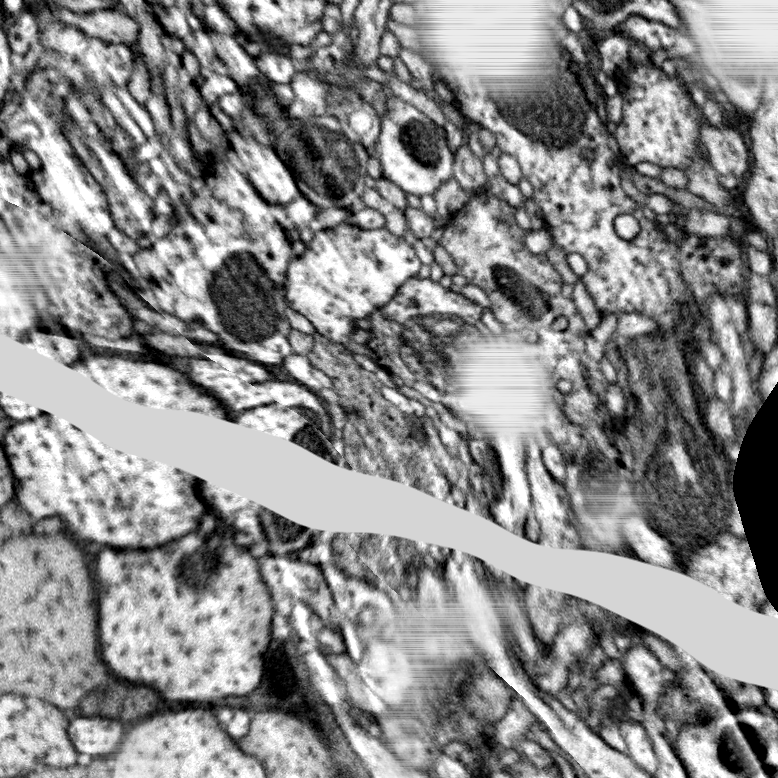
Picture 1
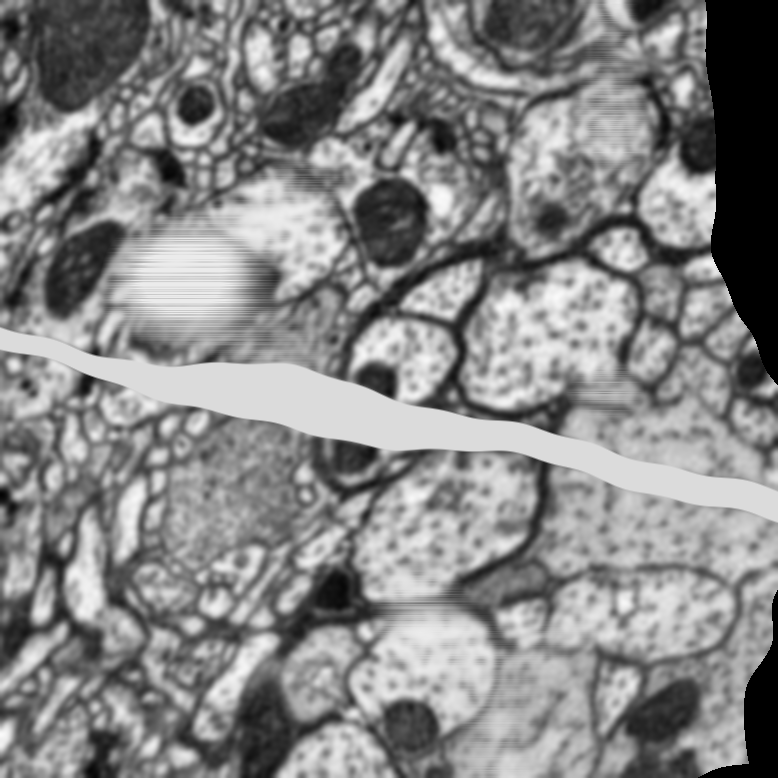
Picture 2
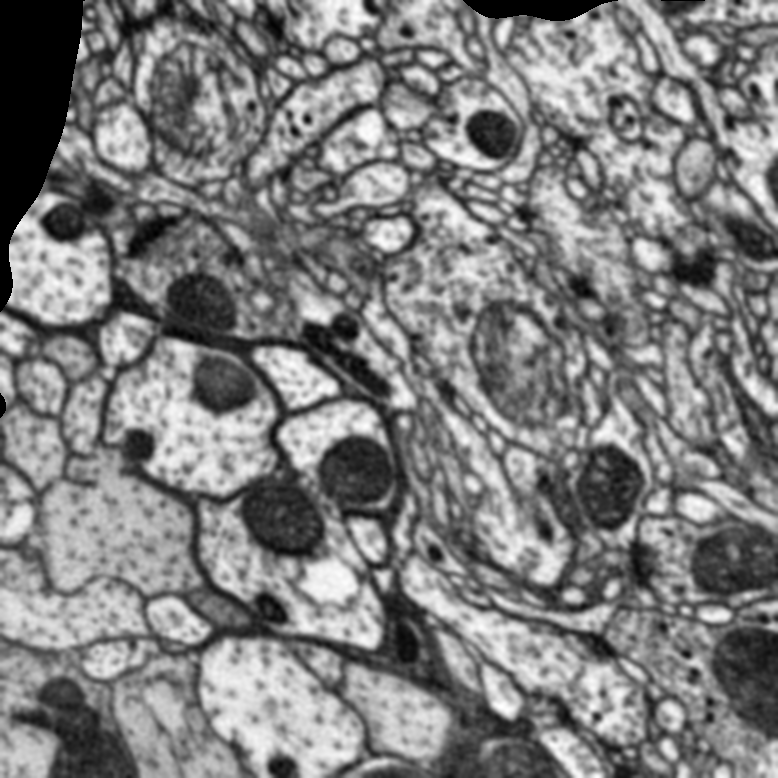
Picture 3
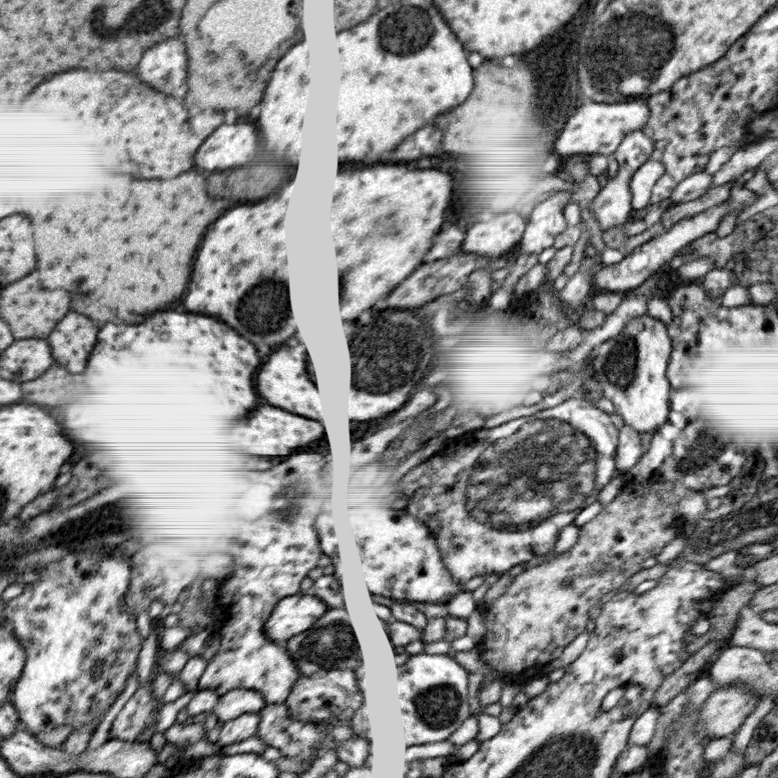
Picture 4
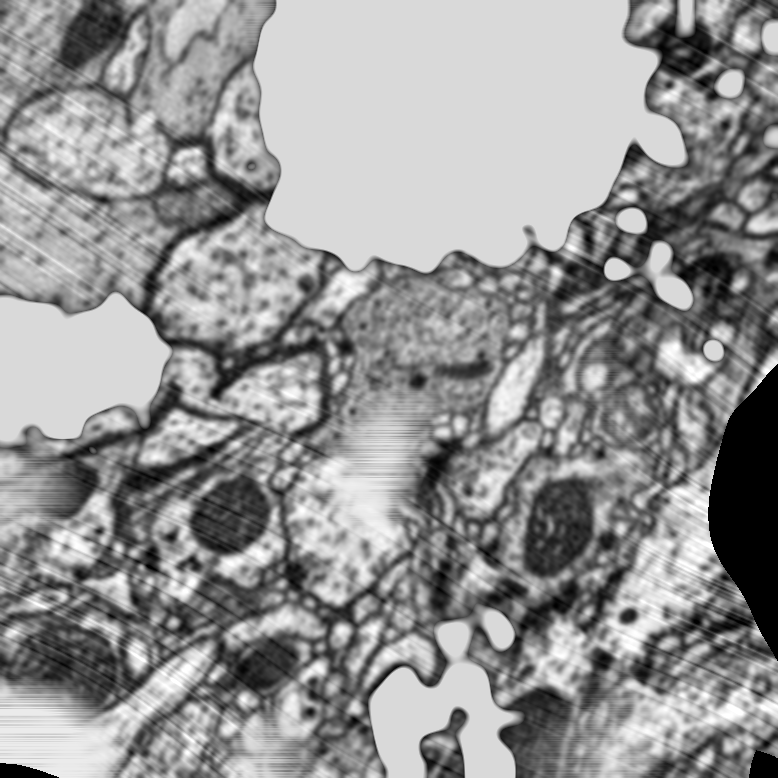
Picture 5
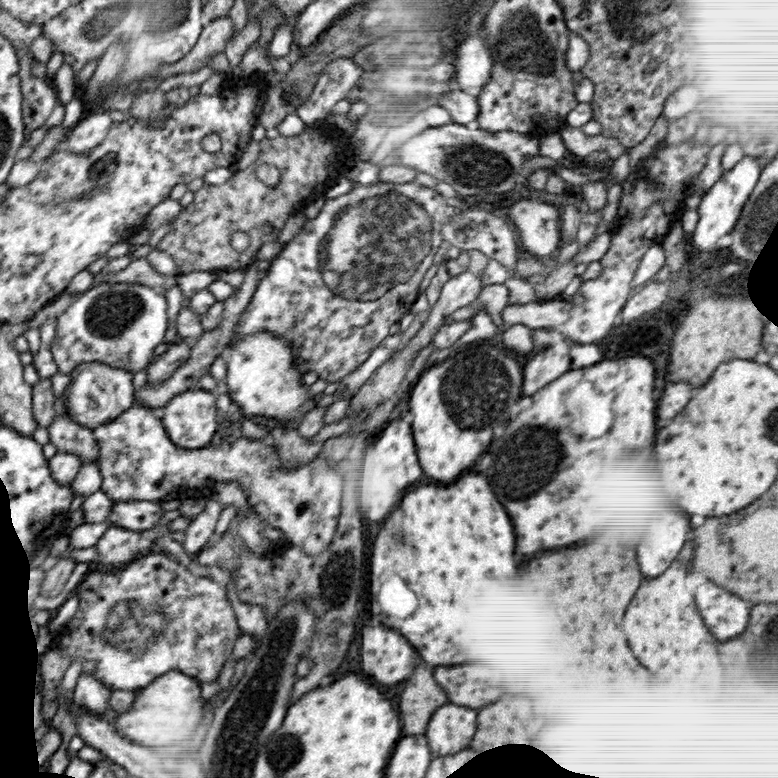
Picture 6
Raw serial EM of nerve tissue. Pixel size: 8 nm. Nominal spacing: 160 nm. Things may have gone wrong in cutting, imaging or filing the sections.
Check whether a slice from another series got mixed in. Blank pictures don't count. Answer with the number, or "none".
none

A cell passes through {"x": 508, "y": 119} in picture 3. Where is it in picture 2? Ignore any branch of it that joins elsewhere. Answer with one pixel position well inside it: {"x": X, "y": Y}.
{"x": 195, "y": 115}

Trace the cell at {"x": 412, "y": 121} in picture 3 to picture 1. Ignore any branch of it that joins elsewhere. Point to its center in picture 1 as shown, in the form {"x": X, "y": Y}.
{"x": 360, "y": 121}

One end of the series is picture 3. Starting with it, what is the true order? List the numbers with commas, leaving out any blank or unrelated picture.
3, 6, 4, 1, 2, 5

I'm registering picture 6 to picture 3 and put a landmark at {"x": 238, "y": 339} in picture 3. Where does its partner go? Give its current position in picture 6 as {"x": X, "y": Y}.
{"x": 359, "y": 526}

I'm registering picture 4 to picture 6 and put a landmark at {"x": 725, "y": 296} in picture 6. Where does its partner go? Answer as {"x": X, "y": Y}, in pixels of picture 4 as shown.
{"x": 534, "y": 111}

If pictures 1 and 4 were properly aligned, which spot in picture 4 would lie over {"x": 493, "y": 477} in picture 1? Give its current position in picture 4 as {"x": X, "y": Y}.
{"x": 626, "y": 347}

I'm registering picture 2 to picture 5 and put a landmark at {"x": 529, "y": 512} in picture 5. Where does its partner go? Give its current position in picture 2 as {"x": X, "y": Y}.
{"x": 107, "y": 289}

